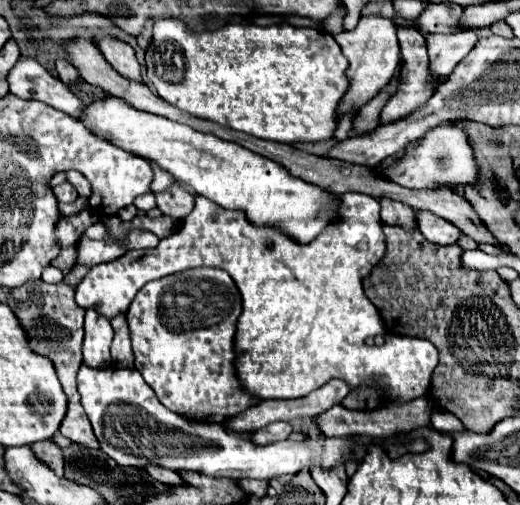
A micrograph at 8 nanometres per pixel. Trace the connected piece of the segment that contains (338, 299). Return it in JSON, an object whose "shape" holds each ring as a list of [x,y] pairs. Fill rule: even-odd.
{"shape":[[[343,193],[341,201],[343,209],[339,209],[339,229],[323,231],[311,245],[295,245],[295,241],[278,229],[247,225],[243,213],[219,209],[213,201],[197,197],[193,211],[179,221],[175,233],[161,239],[155,249],[125,253],[109,263],[91,267],[75,287],[75,301],[79,307],[93,309],[111,321],[119,313],[127,313],[137,291],[153,279],[195,267],[223,269],[231,275],[243,299],[243,311],[237,319],[237,333],[233,339],[233,363],[235,375],[245,393],[259,399],[297,399],[323,387],[331,379],[343,379],[351,391],[371,385],[371,389],[379,389],[385,401],[413,401],[425,395],[431,385],[431,375],[437,367],[437,349],[426,339],[403,337],[385,331],[379,311],[371,305],[361,287],[361,279],[367,277],[371,265],[375,265],[375,261],[383,255],[379,201],[365,193]],[[376,335],[385,335],[386,343],[382,346],[365,345],[368,337]]]}

